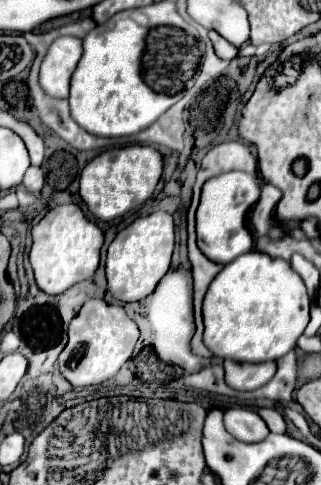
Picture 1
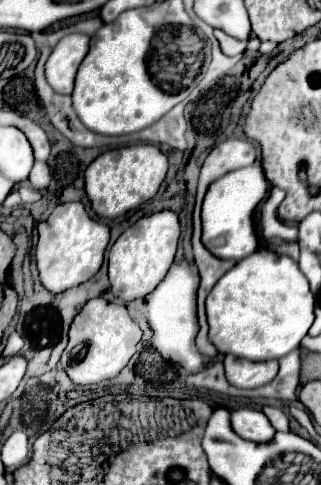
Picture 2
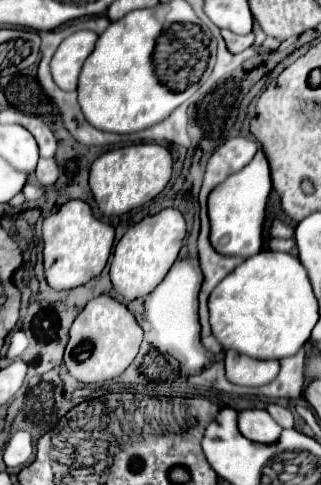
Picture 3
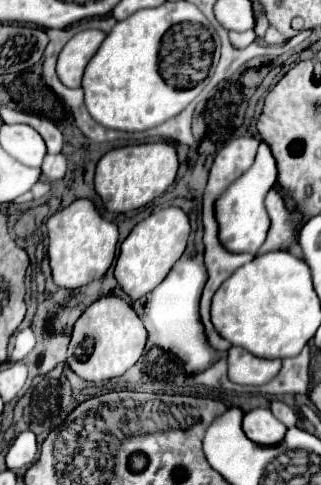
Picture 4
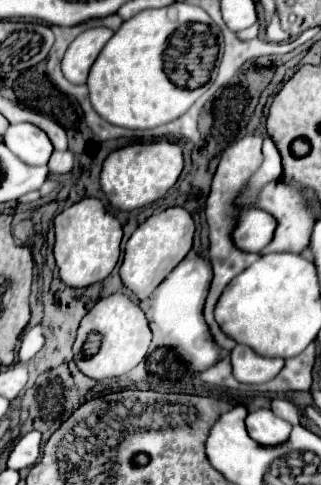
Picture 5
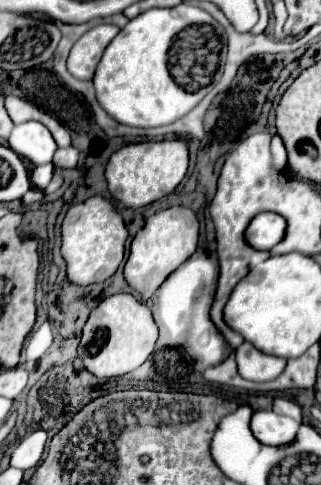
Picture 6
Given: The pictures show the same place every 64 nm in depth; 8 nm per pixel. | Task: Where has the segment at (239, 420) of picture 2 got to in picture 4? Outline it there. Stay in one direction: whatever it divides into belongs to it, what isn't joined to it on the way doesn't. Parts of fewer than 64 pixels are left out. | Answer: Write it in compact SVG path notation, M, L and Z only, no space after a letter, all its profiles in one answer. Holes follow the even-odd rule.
M256 408L246 412L242 420L242 428L250 440L262 446L274 446L286 434L286 426L278 422L268 408Z

